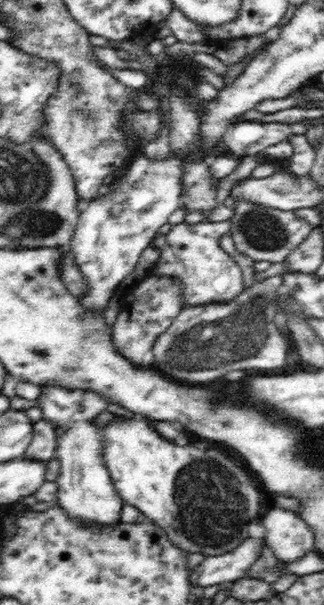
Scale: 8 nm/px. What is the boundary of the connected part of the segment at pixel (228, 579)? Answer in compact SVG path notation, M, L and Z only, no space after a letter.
M248 536L230 552L225 552L218 556L208 555L196 568L192 569L190 583L196 589L198 588L195 587L196 585L203 587L221 585L222 583L233 583L238 579L244 578L246 572L250 570L250 566L258 560L263 543L264 539L256 539Z

